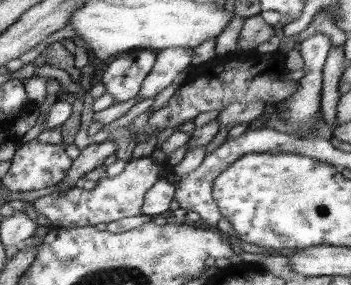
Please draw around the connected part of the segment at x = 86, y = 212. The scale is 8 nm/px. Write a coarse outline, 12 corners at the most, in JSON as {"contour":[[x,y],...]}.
{"contour":[[132,157],[115,177],[31,202],[55,228],[140,216],[163,167]]}

